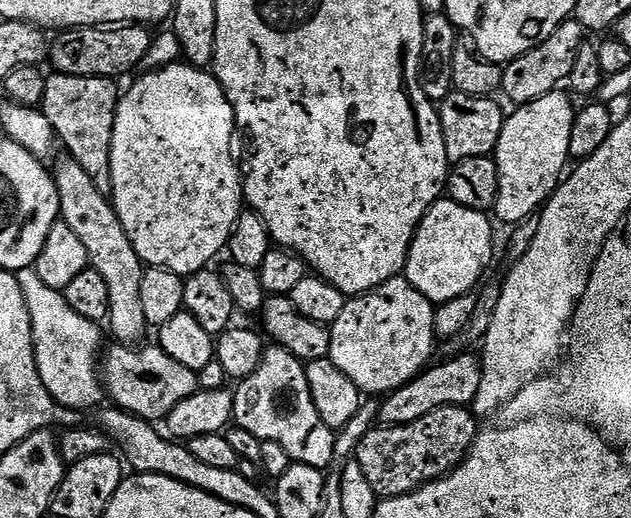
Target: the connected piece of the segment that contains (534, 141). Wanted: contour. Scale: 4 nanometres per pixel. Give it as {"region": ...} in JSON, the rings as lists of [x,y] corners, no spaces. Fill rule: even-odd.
{"region":[[[553,90],[518,106],[514,115],[506,118],[493,154],[498,169],[495,213],[536,214],[560,186],[570,160],[571,125],[575,114],[575,106],[563,92]]]}

